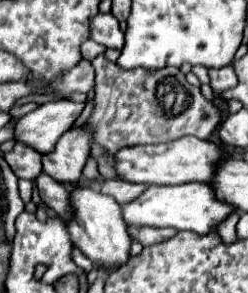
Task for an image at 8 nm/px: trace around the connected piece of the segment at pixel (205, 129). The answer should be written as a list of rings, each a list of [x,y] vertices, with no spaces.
[[[103,54],[93,58],[93,68],[97,74],[95,108],[85,124],[91,128],[91,142],[105,148],[105,154],[97,158],[99,172],[105,180],[117,180],[115,154],[125,146],[163,144],[183,136],[205,140],[221,124],[221,110],[205,100],[201,90],[191,86],[179,68],[121,70]]]

